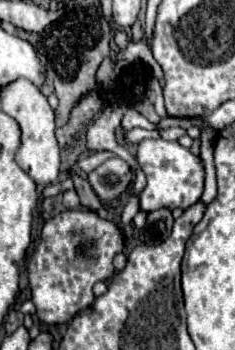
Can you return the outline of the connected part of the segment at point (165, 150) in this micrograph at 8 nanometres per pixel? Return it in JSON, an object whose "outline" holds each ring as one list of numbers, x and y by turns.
{"outline":[[164,138,142,140,136,150,136,160,146,174,146,186,138,194,140,210,154,212,160,208,188,208,200,200,204,190,204,164,202,158,194,156,188,148]]}

